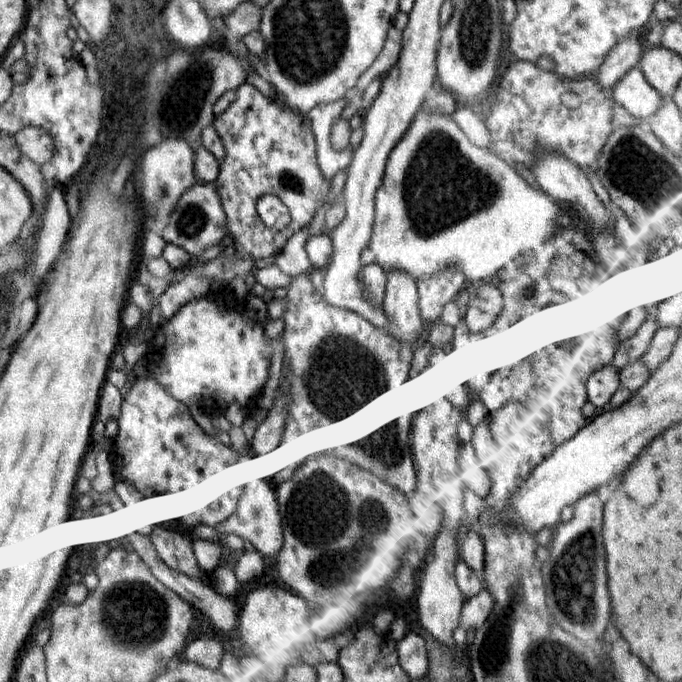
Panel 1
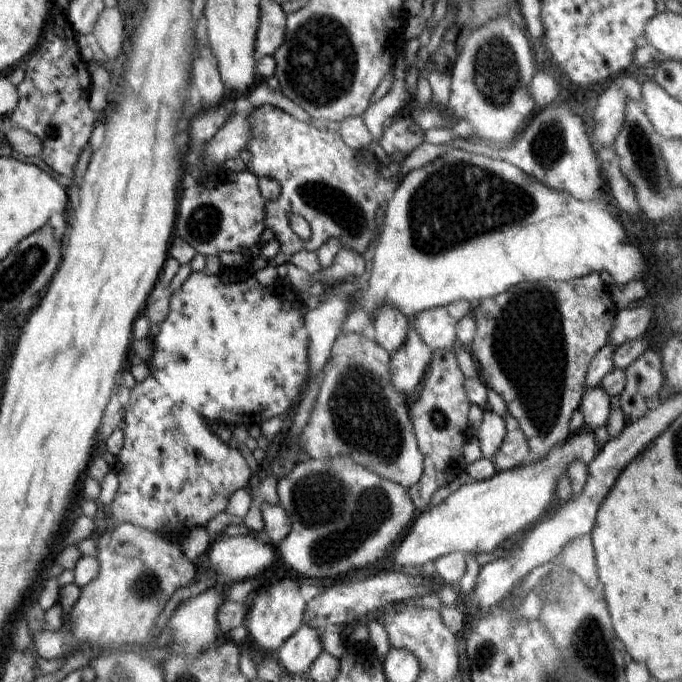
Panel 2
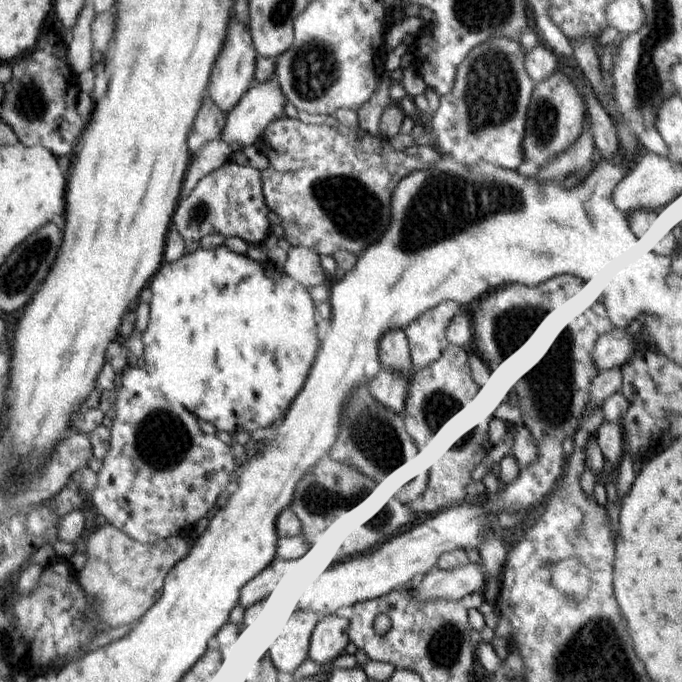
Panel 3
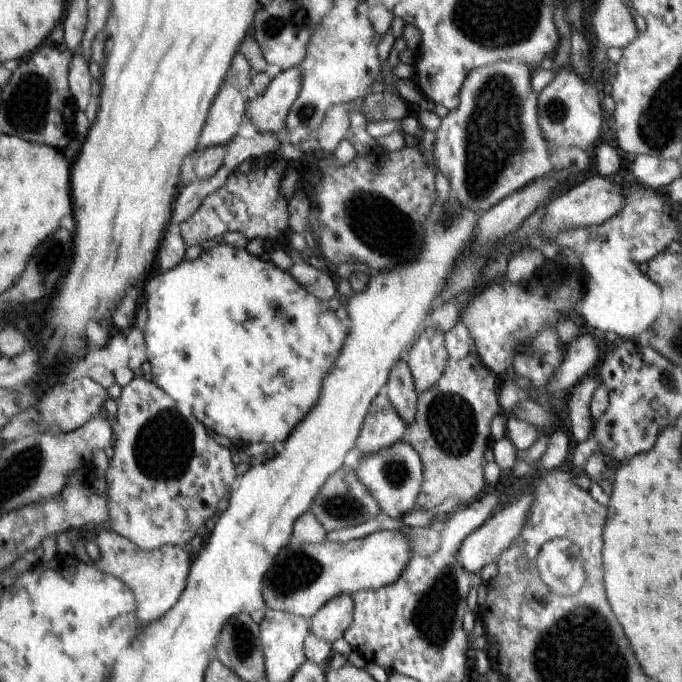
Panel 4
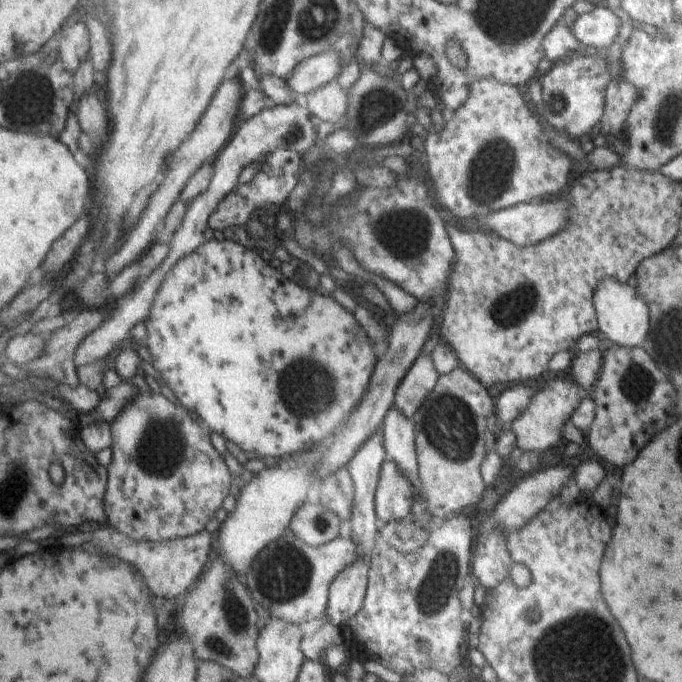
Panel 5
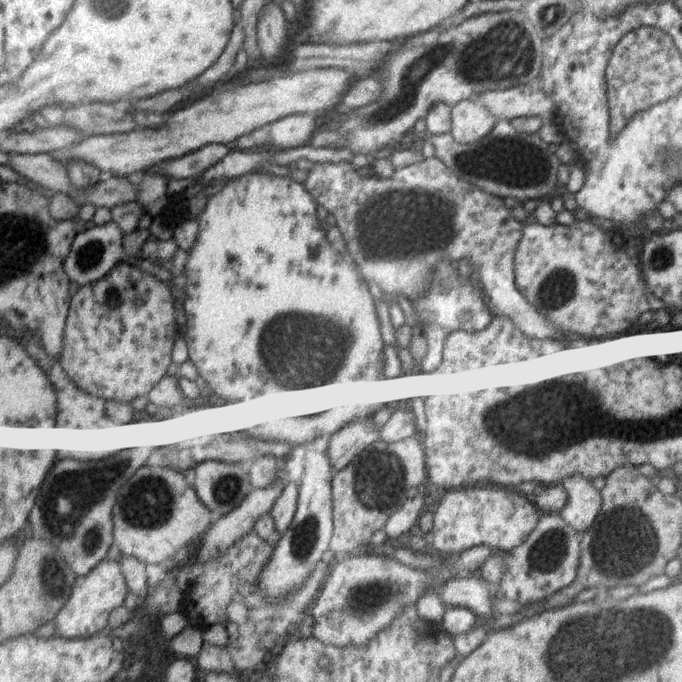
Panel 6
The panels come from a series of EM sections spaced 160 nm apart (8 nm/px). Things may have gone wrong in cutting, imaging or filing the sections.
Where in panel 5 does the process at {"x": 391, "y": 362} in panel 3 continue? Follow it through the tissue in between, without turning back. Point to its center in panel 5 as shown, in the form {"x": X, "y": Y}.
{"x": 399, "y": 432}

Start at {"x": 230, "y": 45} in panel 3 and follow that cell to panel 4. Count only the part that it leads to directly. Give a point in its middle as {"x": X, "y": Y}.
{"x": 231, "y": 103}

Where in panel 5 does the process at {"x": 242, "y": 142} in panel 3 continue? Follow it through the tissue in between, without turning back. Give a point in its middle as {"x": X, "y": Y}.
{"x": 310, "y": 74}

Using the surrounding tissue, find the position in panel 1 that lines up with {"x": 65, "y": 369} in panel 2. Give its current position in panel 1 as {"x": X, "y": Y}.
{"x": 57, "y": 365}

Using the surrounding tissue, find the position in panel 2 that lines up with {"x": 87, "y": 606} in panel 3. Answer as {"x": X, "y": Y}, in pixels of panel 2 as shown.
{"x": 92, "y": 611}

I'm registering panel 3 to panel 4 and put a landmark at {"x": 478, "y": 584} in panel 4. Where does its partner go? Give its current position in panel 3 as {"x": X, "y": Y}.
{"x": 486, "y": 592}

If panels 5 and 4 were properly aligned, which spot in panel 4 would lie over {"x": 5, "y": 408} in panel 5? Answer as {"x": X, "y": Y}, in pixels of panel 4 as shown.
{"x": 5, "y": 408}

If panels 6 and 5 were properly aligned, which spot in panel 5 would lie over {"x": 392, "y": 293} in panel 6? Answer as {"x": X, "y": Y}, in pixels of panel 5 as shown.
{"x": 364, "y": 282}

